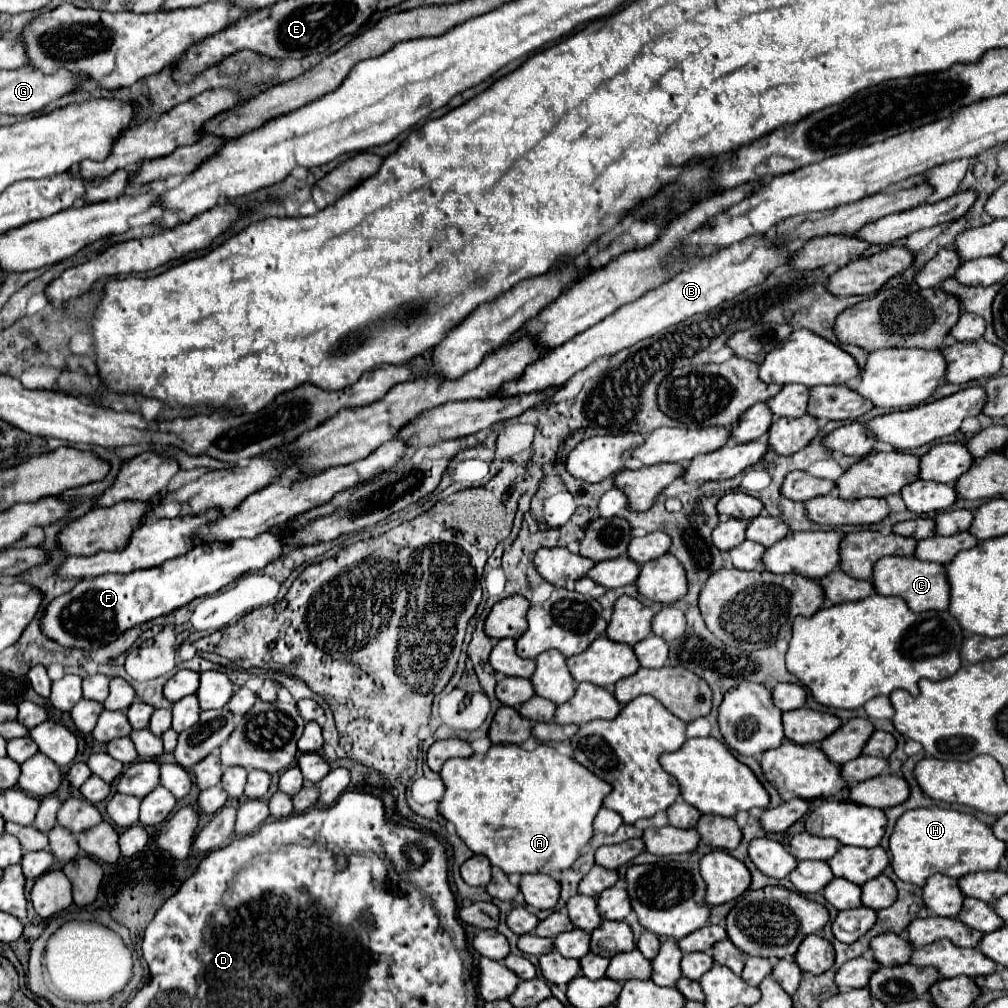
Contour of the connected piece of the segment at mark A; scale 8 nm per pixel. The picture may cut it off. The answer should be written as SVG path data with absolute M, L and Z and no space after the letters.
M540 743L536 749L532 751L526 751L518 745L492 745L490 751L486 755L472 755L468 759L448 759L442 769L440 769L440 777L446 785L446 793L438 805L438 813L456 827L456 833L458 837L468 845L468 849L474 853L474 855L484 855L490 859L490 865L494 867L500 867L506 875L510 873L550 873L550 871L562 871L562 869L568 869L572 867L572 863L578 859L578 851L592 839L592 821L598 813L598 809L602 807L602 799L610 793L610 785L598 777L592 777L592 773L588 769L584 769L580 763L576 763L572 757L566 757L566 755L560 755L556 753L550 745L544 745Z

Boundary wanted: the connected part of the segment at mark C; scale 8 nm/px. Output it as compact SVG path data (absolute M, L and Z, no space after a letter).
M882 557L874 565L872 585L878 595L884 597L902 597L908 603L908 609L914 613L920 611L946 611L950 599L950 587L946 581L946 567L940 563L920 561L916 557Z

